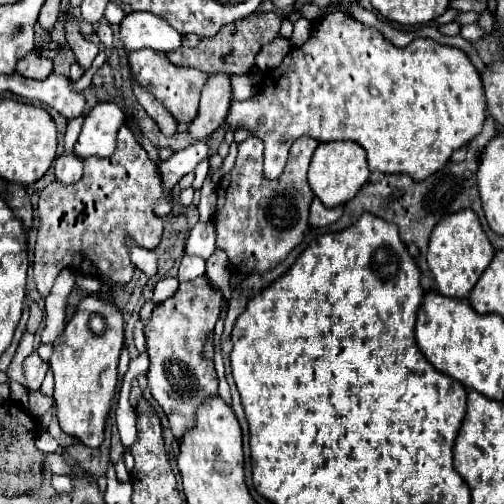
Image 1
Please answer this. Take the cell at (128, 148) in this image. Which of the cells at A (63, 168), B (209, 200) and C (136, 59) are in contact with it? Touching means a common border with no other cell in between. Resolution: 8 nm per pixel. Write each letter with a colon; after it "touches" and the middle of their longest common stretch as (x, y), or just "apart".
A: touches (74, 182)
B: apart
C: apart

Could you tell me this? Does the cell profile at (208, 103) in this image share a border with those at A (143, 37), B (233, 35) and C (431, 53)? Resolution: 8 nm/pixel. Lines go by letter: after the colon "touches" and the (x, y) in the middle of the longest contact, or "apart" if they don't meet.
A: apart
B: touches (220, 72)
C: touches (228, 110)

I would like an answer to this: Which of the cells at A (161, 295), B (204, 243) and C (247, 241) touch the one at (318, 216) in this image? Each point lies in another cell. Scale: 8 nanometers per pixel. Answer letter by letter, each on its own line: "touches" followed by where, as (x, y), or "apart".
A: apart
B: apart
C: touches (308, 213)

